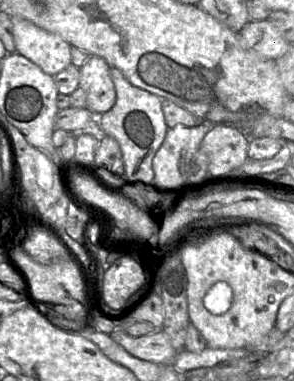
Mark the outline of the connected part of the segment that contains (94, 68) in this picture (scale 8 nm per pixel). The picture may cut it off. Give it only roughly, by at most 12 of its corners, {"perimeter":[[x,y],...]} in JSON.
{"perimeter":[[91,55],[80,67],[87,108],[102,115],[117,95],[111,66]]}

